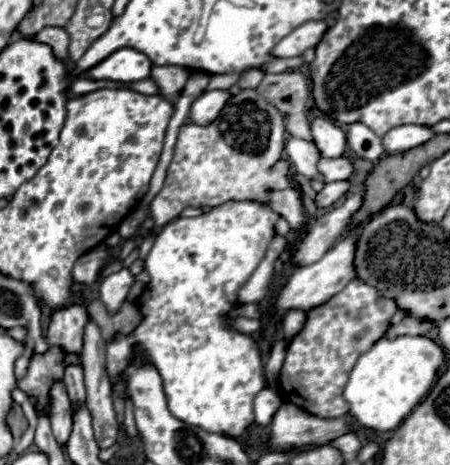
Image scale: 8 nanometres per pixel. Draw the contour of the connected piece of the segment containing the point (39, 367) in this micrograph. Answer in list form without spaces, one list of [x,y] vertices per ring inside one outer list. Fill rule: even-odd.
[[[50,348],[48,354],[40,354],[40,358],[32,356],[28,378],[24,378],[24,382],[18,382],[18,386],[26,394],[36,394],[36,398],[40,398],[44,406],[48,406],[48,390],[56,378],[62,378],[64,362],[78,364],[80,360],[78,356],[64,354],[62,350],[56,350],[56,348]]]

